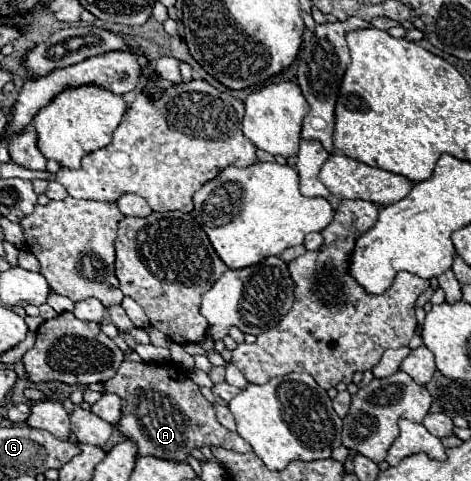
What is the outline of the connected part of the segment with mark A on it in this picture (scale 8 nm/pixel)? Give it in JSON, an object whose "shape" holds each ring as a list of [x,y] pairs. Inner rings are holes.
{"shape":[[[125,359],[117,375],[109,381],[95,383],[89,389],[115,393],[123,399],[119,429],[125,437],[137,443],[139,455],[155,455],[171,461],[185,461],[193,447],[221,445],[231,451],[251,451],[237,433],[225,429],[215,419],[213,405],[199,393],[199,387],[189,379],[189,373],[177,363],[135,363]]]}

